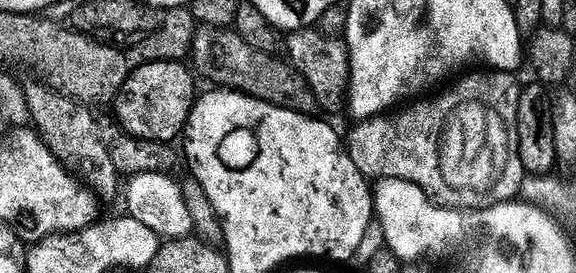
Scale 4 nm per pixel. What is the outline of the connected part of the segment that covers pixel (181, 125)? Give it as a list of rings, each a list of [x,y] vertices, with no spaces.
[[[179,61],[171,62],[148,62],[145,66],[139,66],[133,74],[128,75],[124,85],[120,87],[115,99],[116,118],[120,121],[119,128],[125,135],[140,138],[143,141],[156,141],[171,143],[174,139],[179,139],[186,129],[188,113],[194,105],[194,93],[192,94],[192,78],[194,74],[187,65]]]

